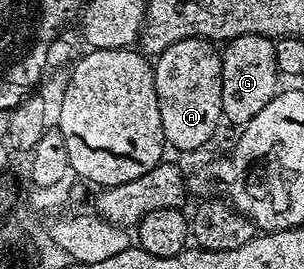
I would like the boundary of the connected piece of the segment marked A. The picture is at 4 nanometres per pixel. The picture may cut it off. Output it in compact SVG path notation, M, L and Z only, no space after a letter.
M193 37L172 43L157 54L152 68L166 145L186 153L204 148L223 120L222 58L215 42Z

